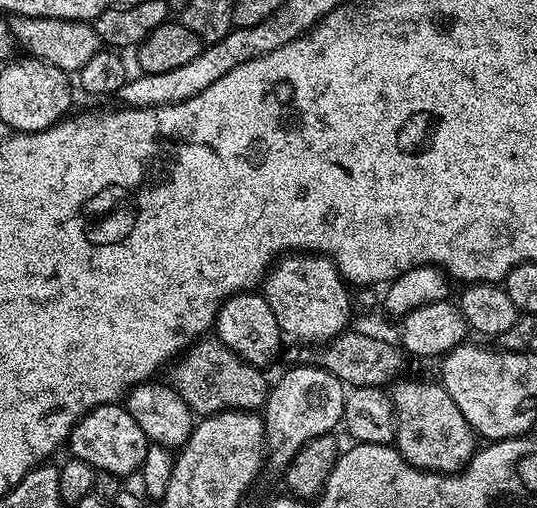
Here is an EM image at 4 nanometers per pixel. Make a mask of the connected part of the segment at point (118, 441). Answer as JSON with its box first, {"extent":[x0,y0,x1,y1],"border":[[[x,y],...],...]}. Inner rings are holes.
{"extent":[69,404,148,476],"border":[[[112,404],[94,406],[71,430],[69,439],[70,457],[85,460],[96,472],[126,476],[142,471],[145,452],[148,448],[145,432],[141,432],[141,424],[129,416],[126,405]]]}

